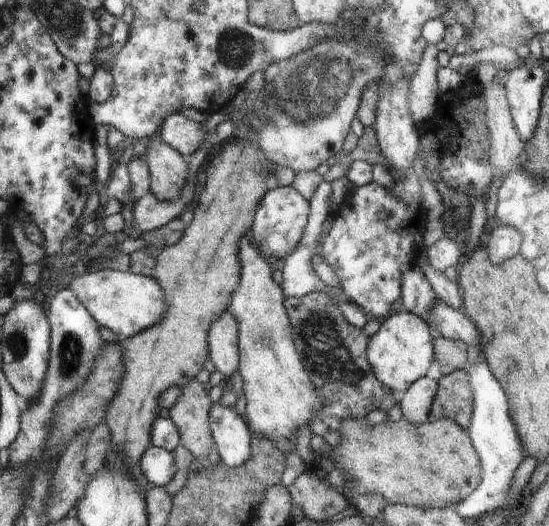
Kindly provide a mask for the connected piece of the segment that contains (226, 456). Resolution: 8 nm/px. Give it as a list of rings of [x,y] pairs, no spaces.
[[[218,402],[213,404],[209,423],[216,450],[224,466],[236,468],[250,458],[252,433],[244,417]]]

